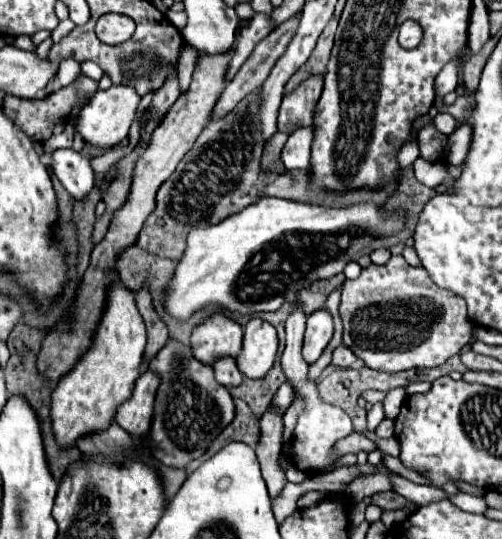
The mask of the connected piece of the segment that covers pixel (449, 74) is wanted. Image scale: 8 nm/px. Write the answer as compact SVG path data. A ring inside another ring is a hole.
M452 60L452 62L448 62L442 70L440 70L440 74L436 76L436 80L434 80L434 88L436 88L436 100L440 100L440 98L444 98L448 92L454 92L454 88L456 88L456 84L458 84L458 60Z

